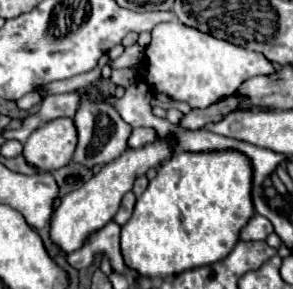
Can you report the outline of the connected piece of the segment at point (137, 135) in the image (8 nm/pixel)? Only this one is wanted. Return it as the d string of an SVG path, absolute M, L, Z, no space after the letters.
M136 127L132 131L132 137L128 139L128 147L142 147L142 145L148 145L156 139L156 131L152 131L150 127Z

